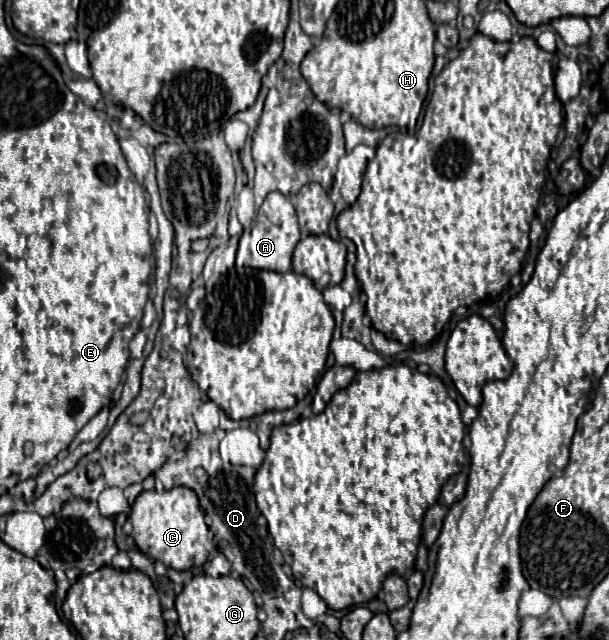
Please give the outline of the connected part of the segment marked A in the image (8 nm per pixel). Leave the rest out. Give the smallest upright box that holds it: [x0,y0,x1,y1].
[235,191,300,273]

